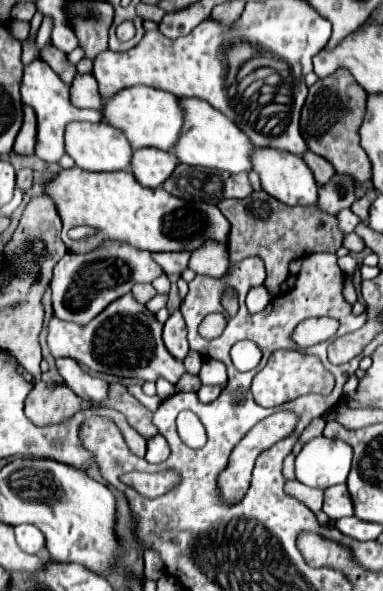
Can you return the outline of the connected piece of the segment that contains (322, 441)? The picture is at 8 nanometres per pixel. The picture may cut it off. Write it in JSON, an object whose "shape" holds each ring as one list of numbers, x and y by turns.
{"shape":[[314,437,296,455,296,479,308,487,328,489,346,483,352,463,352,447,340,439]]}

